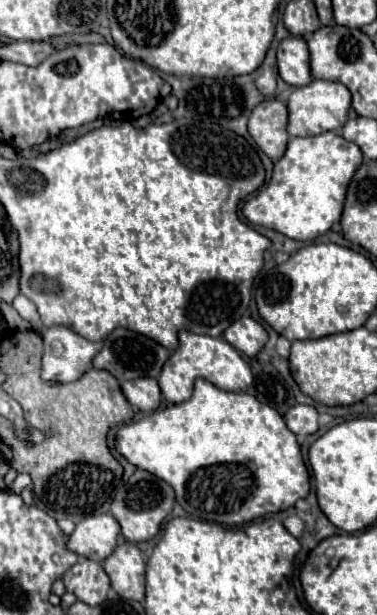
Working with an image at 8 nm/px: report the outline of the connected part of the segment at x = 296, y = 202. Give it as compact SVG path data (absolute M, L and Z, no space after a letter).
M327 131L315 137L291 137L285 155L273 167L271 183L246 200L243 215L251 223L275 229L295 241L317 239L339 223L347 187L361 163L361 149L339 133Z

